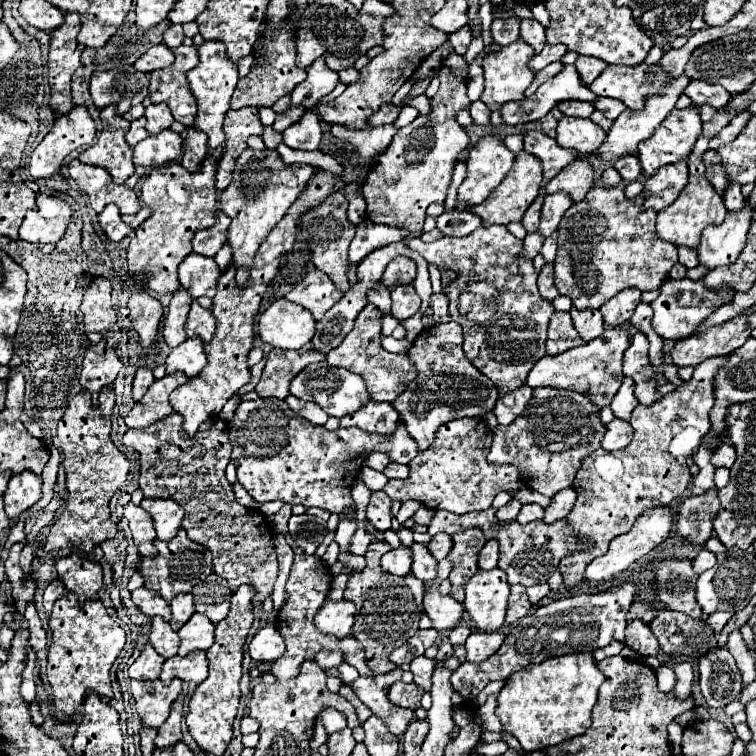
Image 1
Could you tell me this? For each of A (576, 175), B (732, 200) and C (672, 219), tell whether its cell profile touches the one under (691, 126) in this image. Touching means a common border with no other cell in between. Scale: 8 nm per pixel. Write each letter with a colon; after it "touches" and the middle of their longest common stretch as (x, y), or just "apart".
A: apart
B: apart
C: touches (695, 142)

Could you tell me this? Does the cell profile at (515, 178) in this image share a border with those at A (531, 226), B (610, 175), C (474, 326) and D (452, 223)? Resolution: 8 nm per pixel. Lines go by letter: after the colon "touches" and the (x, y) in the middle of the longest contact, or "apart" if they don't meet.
A: touches (529, 205)
B: apart
C: touches (494, 224)
D: touches (478, 216)

